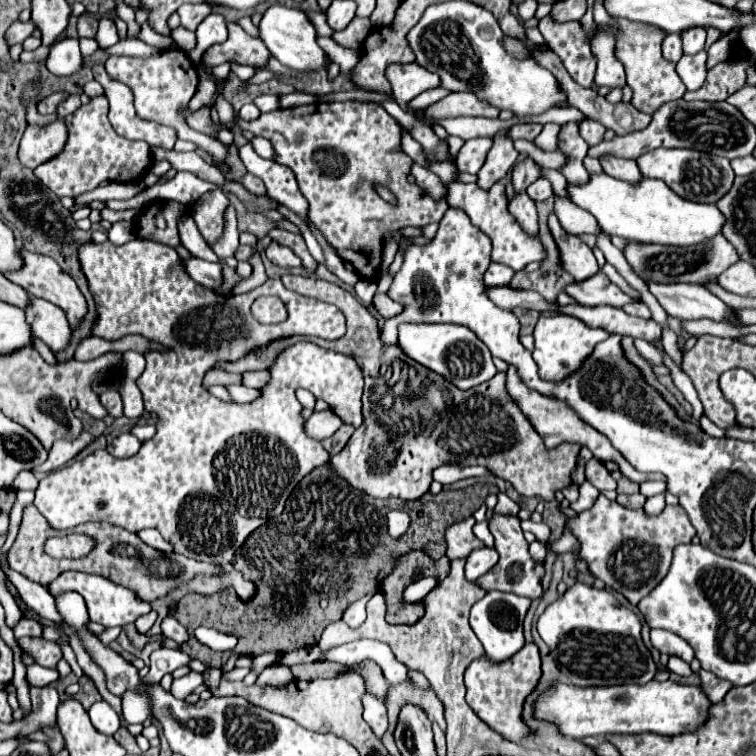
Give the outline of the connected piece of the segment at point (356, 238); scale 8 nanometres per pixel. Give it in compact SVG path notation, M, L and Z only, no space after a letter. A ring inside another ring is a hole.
M319 102L319 104L261 114L253 122L243 122L240 117L237 117L233 123L271 142L275 150L273 162L281 166L289 166L293 170L299 190L309 202L307 220L323 234L323 238L333 248L333 252L343 262L353 264L357 274L365 280L373 280L379 272L383 240L387 232L407 226L419 228L438 223L449 208L447 200L435 202L415 182L407 180L411 174L413 160L401 150L401 126L393 116L389 116L375 102ZM373 184L387 186L397 196L397 206L391 206L385 200L381 200L375 194Z

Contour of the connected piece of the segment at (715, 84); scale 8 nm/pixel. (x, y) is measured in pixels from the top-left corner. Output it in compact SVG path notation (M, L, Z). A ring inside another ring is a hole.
M725 60L725 62L717 64L707 74L707 82L703 84L703 88L699 88L695 92L687 92L683 96L683 100L705 100L705 102L727 100L733 92L737 92L739 88L745 86L747 66L749 66L747 60L739 60L739 62Z

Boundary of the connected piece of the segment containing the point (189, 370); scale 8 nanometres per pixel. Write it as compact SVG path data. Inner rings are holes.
M135 238L123 246L115 246L111 242L87 242L79 248L79 264L97 304L97 322L91 328L93 336L103 340L121 340L127 334L141 334L143 338L167 348L165 352L147 352L147 368L137 378L145 411L157 415L157 432L151 440L145 440L141 450L131 458L115 458L107 450L95 450L71 466L49 472L39 482L33 504L55 530L69 530L85 522L111 522L131 532L157 528L161 536L173 544L175 552L181 552L187 558L207 564L231 562L239 544L243 544L255 528L265 524L271 516L279 516L279 512L283 512L291 488L295 488L295 484L299 484L311 468L329 462L329 454L321 442L313 440L305 432L305 418L301 416L303 407L295 394L297 388L305 388L315 398L325 400L345 424L359 428L363 422L363 374L349 356L319 348L311 342L299 342L279 354L269 370L271 384L263 388L261 398L251 403L221 402L203 388L203 376L215 368L215 364L235 362L237 358L249 356L279 338L317 336L325 340L339 340L345 334L343 312L339 312L333 304L287 290L280 279L268 279L257 290L243 296L223 298L213 290L195 284L187 272L183 272L177 252L171 246L153 240ZM269 295L279 296L285 302L289 310L287 322L265 326L253 318L251 304L259 296Z

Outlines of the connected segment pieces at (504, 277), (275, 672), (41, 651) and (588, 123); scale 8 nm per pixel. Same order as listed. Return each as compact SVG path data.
M491 264L489 266L489 270L485 272L485 286L489 286L489 288L495 288L495 286L507 286L509 282L511 282L511 278L513 278L513 270L511 268L507 268L505 264Z
M279 664L279 666L269 666L269 668L265 668L261 674L259 674L259 680L257 680L257 684L259 686L285 686L285 684L289 684L293 680L293 674L289 672L289 668L287 666L283 666L283 664Z
M21 638L19 646L23 648L23 652L27 652L35 660L35 664L39 664L43 668L55 668L57 662L63 658L59 644L49 642L45 638L39 638L39 640Z
M583 120L579 124L579 132L583 136L583 140L589 144L589 146L595 146L603 140L603 134L605 134L605 126L597 120Z

